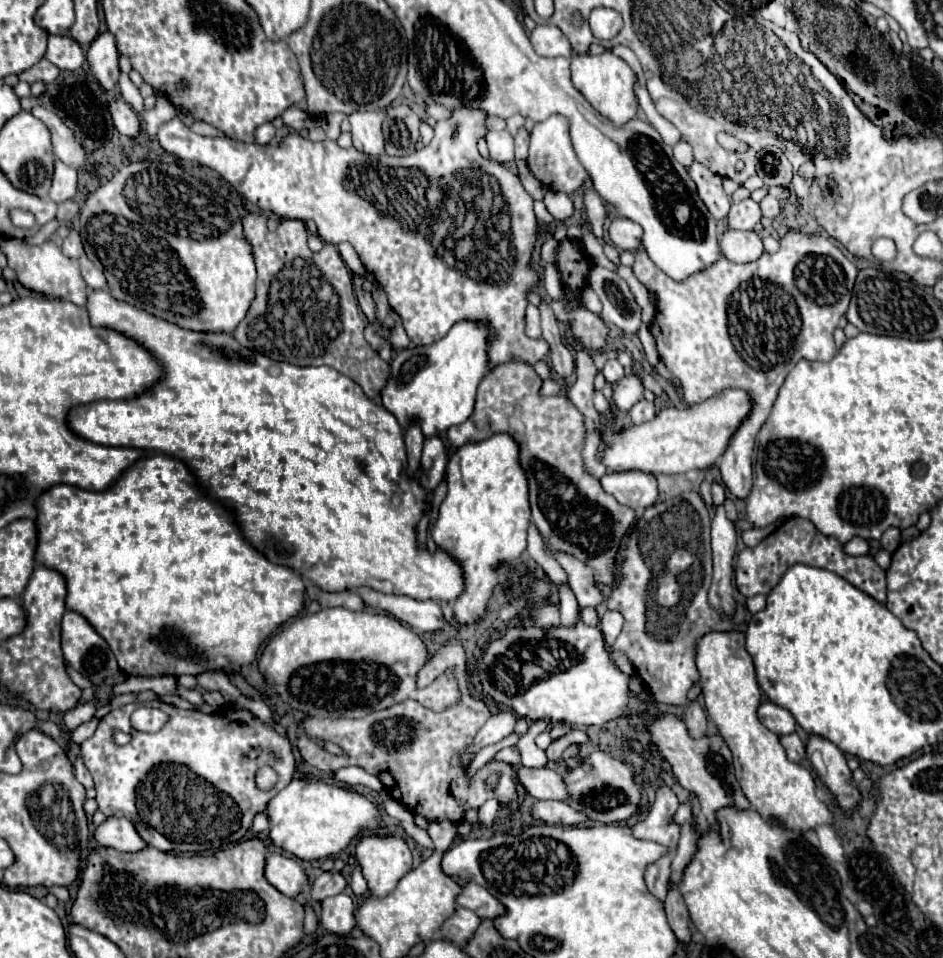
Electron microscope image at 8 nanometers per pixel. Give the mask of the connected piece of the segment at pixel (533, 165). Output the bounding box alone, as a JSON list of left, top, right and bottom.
[527,114,589,194]

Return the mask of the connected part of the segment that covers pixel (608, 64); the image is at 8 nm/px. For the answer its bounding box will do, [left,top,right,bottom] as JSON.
[571,50,637,126]

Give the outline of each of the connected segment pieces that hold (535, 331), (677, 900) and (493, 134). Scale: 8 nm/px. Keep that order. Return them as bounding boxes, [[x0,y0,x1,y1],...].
[[525,304,541,338],[665,888,691,942],[487,130,513,162]]

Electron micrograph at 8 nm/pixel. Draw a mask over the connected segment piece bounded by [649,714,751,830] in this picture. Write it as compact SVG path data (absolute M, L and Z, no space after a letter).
M667 714L667 716L659 718L659 720L655 720L649 726L649 732L651 732L653 742L659 746L661 754L671 764L673 774L677 776L679 784L685 790L689 790L691 794L697 796L699 806L701 806L701 814L707 820L709 830L719 830L717 812L721 808L725 808L725 806L733 806L737 810L749 810L751 808L751 804L747 802L739 782L735 780L731 750L727 748L725 740L719 734L695 740L695 738L689 736L685 724L677 716L673 716L673 714Z

